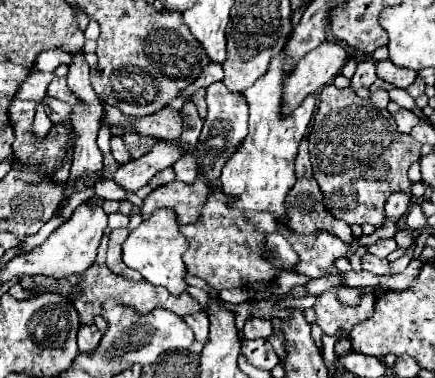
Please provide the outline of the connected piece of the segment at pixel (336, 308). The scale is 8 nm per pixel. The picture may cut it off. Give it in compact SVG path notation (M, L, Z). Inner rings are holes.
M333 288L325 294L321 294L313 306L317 312L317 324L325 334L331 334L331 336L337 336L339 330L351 332L351 328L357 322L361 322L373 314L373 304L377 300L377 295L379 297L384 293L385 290L380 288L371 294L365 294L365 296L361 296L359 306L351 308L337 300L337 288Z

